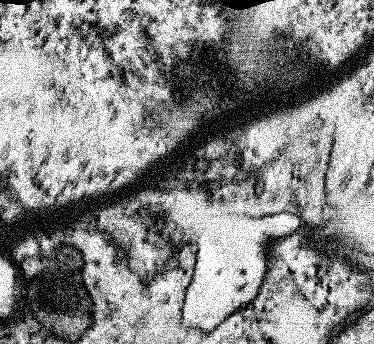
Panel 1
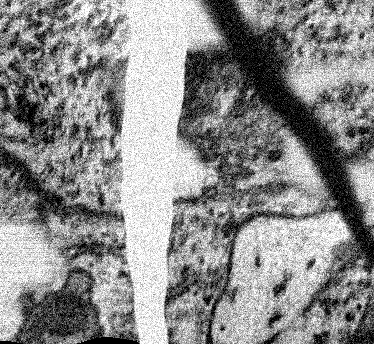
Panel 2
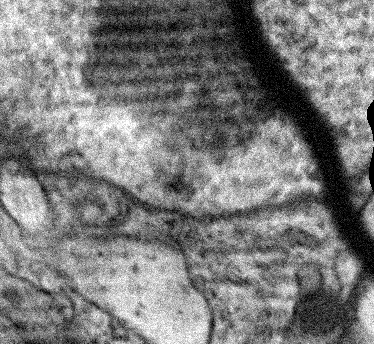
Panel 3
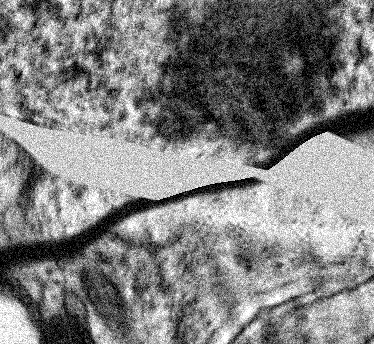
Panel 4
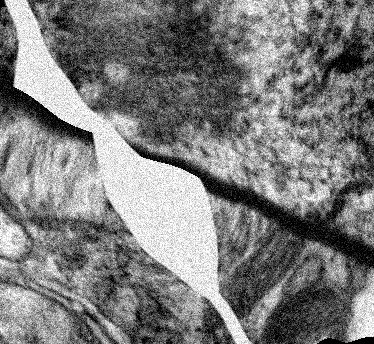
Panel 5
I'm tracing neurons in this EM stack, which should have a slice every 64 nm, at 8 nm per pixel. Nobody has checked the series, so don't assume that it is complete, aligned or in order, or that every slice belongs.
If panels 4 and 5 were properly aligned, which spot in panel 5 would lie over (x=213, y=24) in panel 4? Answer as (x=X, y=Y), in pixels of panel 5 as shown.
(x=197, y=33)

